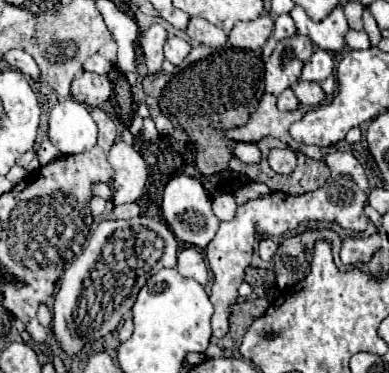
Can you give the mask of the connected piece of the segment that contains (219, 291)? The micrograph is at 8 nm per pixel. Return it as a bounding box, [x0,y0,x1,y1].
[206,152,368,338]

